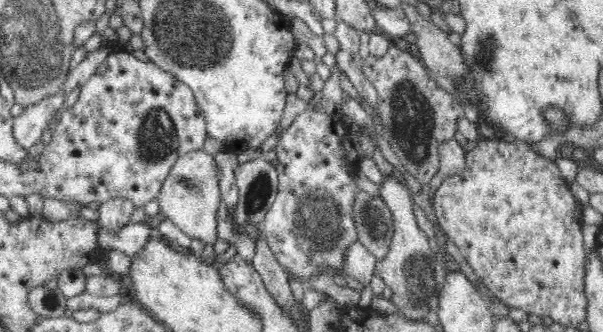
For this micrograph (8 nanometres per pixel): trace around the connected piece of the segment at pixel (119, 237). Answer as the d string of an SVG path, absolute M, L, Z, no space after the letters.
M130 222L117 231L108 231L100 224L97 226L97 239L100 249L114 250L127 254L127 256L140 252L150 236L150 228L146 227L143 222Z

